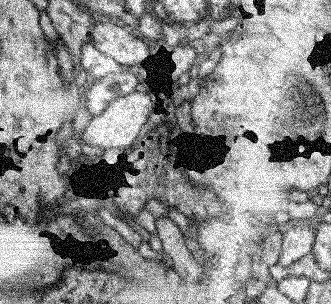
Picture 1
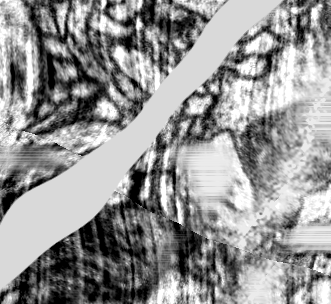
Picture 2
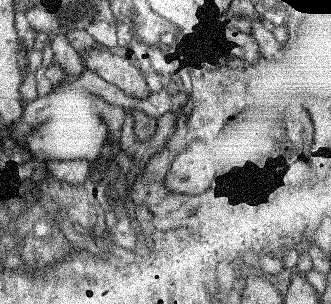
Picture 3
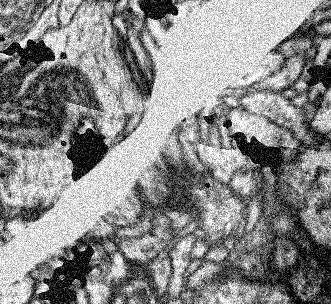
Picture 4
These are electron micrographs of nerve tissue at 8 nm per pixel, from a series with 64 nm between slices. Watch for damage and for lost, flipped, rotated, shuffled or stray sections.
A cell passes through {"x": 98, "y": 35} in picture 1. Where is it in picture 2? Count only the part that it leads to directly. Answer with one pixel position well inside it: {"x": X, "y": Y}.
{"x": 146, "y": 73}

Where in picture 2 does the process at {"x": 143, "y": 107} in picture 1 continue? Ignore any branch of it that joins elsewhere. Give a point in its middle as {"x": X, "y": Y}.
{"x": 77, "y": 139}

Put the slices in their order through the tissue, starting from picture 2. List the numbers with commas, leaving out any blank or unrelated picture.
2, 3, 4, 1

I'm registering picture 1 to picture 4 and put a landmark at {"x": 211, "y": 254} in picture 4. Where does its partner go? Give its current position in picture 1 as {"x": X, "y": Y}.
{"x": 138, "y": 236}

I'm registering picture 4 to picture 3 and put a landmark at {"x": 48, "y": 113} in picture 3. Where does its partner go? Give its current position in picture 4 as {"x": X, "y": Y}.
{"x": 289, "y": 120}

